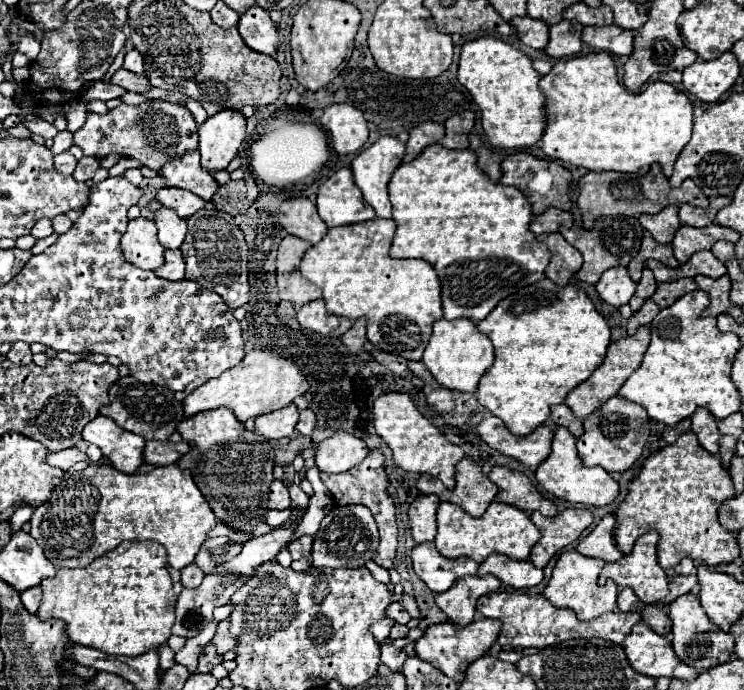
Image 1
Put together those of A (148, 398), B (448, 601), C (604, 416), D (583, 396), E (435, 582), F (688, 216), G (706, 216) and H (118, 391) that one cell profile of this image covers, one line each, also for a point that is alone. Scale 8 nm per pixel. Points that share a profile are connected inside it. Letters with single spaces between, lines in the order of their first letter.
A H
B
C
D
E
F G

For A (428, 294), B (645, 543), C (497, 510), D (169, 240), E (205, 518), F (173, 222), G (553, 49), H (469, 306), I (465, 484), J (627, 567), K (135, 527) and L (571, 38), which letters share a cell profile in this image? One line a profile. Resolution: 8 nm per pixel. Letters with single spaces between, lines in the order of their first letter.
A
B J
C
D F
E K
G L
H
I

